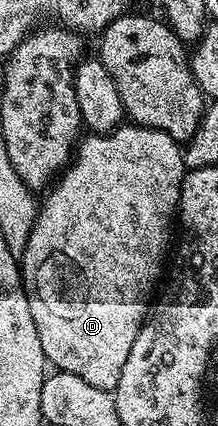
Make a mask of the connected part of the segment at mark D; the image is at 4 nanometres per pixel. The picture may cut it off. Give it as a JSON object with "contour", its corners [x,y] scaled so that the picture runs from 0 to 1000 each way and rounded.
{"contour":[[[555,291],[500,315],[427,315],[362,326],[339,354],[339,369],[303,397],[234,430],[229,444],[197,458],[165,495],[165,523],[119,563],[101,599],[101,660],[128,683],[138,742],[156,746],[156,770],[170,772],[174,798],[193,826],[225,852],[239,850],[261,871],[335,878],[394,901],[431,901],[431,911],[468,911],[500,920],[528,918],[541,883],[560,883],[560,854],[578,854],[578,836],[596,836],[596,817],[633,789],[661,749],[683,735],[683,711],[661,711],[679,697],[702,697],[697,678],[739,660],[734,631],[752,624],[752,594],[771,587],[771,538],[798,531],[798,505],[826,481],[826,432],[844,425],[853,392],[830,336],[803,333],[775,315],[711,305],[683,296]]]}

